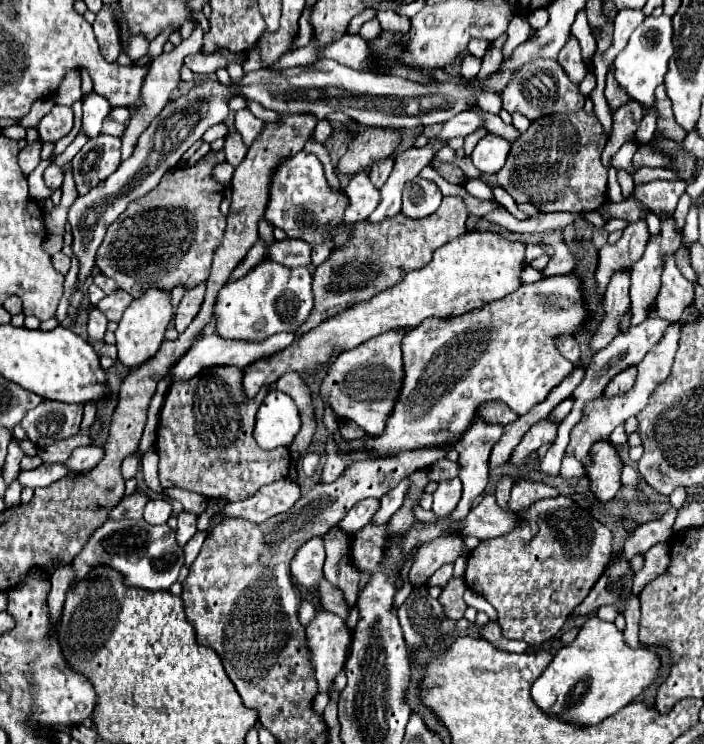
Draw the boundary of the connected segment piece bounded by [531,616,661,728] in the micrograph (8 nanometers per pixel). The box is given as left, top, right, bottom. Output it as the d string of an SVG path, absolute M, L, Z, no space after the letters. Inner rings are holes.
M593 616L581 626L577 638L563 646L533 682L531 698L545 714L587 728L615 714L641 694L657 678L659 666L661 662L655 652L629 648L623 632L613 622Z

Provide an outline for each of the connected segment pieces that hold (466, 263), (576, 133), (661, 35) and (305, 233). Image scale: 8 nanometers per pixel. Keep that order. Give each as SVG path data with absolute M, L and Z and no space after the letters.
M467 232L437 248L433 260L425 268L409 272L403 282L379 292L367 302L359 302L323 320L317 328L295 338L291 346L279 350L279 354L255 360L243 372L243 392L253 398L257 396L261 386L275 384L287 372L305 372L309 376L315 376L331 362L335 354L351 350L383 332L411 330L425 318L455 318L493 300L499 300L519 288L523 254L525 244L521 242L503 240L491 232Z
M579 110L575 114L539 118L513 142L505 166L497 172L497 182L517 204L529 202L541 212L583 214L597 210L607 201L608 174L601 164L601 150L605 144L607 134L593 112L587 114Z
M647 16L631 34L627 46L617 54L615 58L615 70L613 76L617 84L627 92L631 100L637 100L647 108L645 118L639 124L637 130L637 140L639 142L649 142L655 134L655 122L657 122L657 110L655 110L655 88L663 84L663 78L667 74L667 62L673 56L673 28L671 28L671 18L669 16Z
M301 150L293 158L285 160L271 182L271 200L265 210L265 220L281 228L287 236L305 240L311 248L321 244L325 236L335 234L335 226L343 224L343 210L347 208L347 196L341 188L329 186L321 160Z

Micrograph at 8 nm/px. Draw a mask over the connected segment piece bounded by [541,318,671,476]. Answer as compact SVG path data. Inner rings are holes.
M655 318L655 320L645 320L645 322L641 322L639 326L629 328L627 332L619 332L619 334L611 340L609 346L605 346L603 350L599 350L599 352L591 358L591 362L589 362L587 368L585 368L583 382L575 388L575 394L571 394L571 398L573 398L573 408L571 408L571 412L567 414L567 418L559 424L557 438L555 438L555 442L553 442L553 446L549 448L549 452L545 454L545 458L541 460L541 470L543 470L543 474L549 474L549 476L559 474L561 460L563 460L563 454L565 454L565 450L567 450L569 434L571 434L573 426L579 422L579 418L583 416L583 406L585 406L587 402L599 398L599 394L605 392L607 382L611 382L611 378L615 378L615 374L619 374L621 370L627 370L627 368L637 366L637 364L645 358L645 354L659 342L659 338L665 334L665 330L667 330L669 324L671 324L671 322L659 320L659 318Z

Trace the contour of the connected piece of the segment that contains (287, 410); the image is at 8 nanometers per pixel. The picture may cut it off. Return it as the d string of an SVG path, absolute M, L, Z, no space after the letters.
M271 390L257 412L257 422L253 432L257 444L265 450L289 446L299 428L301 420L295 402L287 394Z

